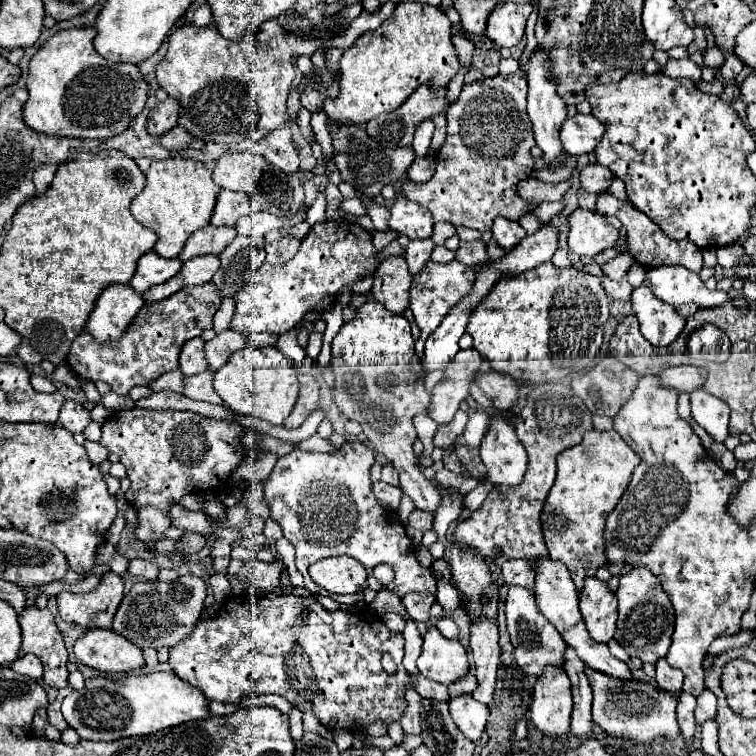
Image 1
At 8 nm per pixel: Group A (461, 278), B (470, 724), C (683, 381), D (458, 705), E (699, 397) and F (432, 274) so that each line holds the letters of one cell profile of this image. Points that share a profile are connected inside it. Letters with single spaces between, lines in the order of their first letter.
A F
B D
C
E

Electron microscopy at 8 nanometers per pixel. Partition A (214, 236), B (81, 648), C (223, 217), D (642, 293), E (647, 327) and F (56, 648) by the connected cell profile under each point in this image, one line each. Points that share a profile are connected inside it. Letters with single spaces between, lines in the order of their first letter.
A
B
C
D E
F

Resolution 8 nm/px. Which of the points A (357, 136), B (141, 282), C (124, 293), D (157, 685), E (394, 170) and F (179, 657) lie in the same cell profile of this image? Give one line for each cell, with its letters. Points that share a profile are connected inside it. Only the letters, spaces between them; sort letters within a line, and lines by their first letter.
A E
B
C
D
F

